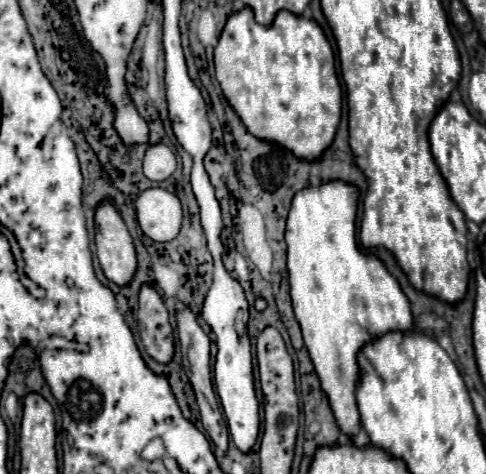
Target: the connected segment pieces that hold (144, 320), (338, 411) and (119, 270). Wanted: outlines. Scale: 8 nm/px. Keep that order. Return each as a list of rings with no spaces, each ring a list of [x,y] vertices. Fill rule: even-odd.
[[[150,285],[142,287],[138,299],[138,333],[144,349],[154,361],[166,365],[174,359],[174,331],[168,319],[168,311],[162,303],[162,297]]]
[[[342,179],[326,181],[320,185],[308,185],[300,189],[294,199],[286,221],[286,245],[288,245],[288,277],[290,277],[290,297],[296,319],[302,327],[304,343],[308,347],[310,359],[316,367],[320,383],[330,399],[336,423],[340,429],[352,437],[360,429],[360,417],[356,409],[356,381],[358,365],[356,353],[370,339],[384,335],[392,329],[408,331],[414,327],[410,303],[400,289],[398,281],[390,275],[386,265],[372,253],[364,253],[356,243],[356,211],[358,211],[360,189]]]
[[[102,203],[96,211],[96,257],[108,281],[128,287],[136,273],[136,251],[132,237],[112,203]]]

